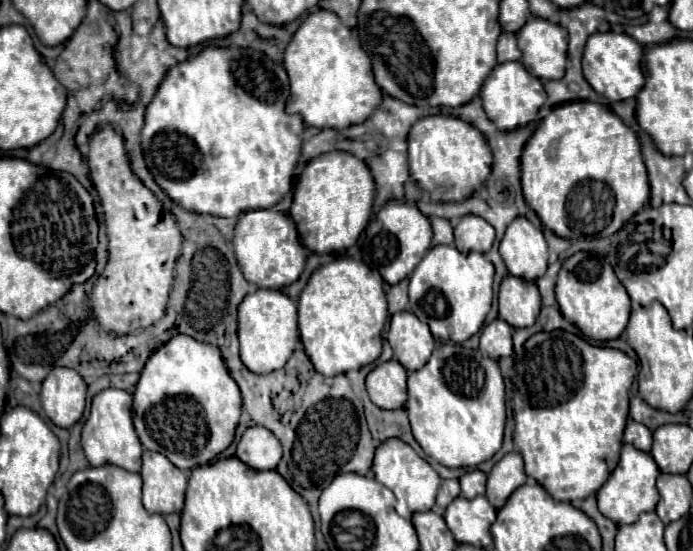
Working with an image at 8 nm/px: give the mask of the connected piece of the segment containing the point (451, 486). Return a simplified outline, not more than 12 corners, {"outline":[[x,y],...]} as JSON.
{"outline":[[443,480],[439,506],[447,508],[461,494],[459,480]]}

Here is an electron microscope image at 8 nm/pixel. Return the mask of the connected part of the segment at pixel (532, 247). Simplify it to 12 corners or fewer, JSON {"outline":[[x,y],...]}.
{"outline":[[515,218],[499,254],[511,276],[535,282],[547,270],[547,242]]}

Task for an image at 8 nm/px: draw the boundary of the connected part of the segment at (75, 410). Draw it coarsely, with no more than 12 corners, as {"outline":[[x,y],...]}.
{"outline":[[71,368],[43,380],[47,418],[71,428],[85,410],[87,384]]}

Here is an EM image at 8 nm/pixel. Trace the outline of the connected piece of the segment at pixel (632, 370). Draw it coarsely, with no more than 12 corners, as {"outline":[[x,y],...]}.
{"outline":[[539,332],[513,440],[555,500],[619,462],[637,364]]}

